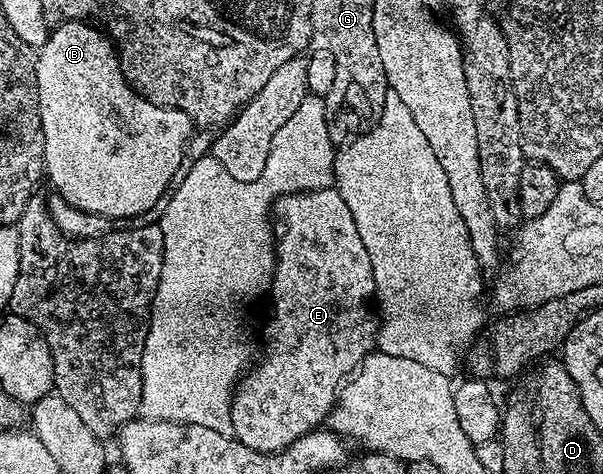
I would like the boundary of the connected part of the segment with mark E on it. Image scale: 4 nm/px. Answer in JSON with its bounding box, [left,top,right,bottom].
[230,188,378,455]

